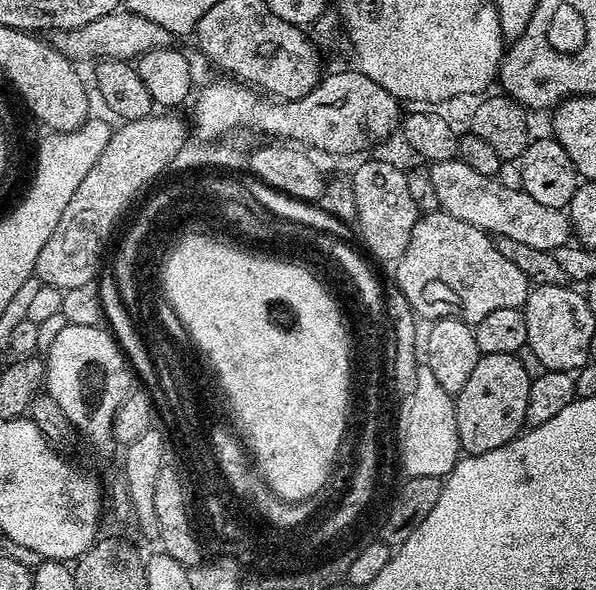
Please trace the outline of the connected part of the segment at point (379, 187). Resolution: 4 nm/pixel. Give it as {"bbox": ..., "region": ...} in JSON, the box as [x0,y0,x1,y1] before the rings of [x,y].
{"bbox":[350,161,422,263],"region":[[[364,161],[350,173],[356,208],[355,228],[360,228],[364,245],[380,261],[395,263],[410,243],[410,231],[422,216],[409,190],[409,174],[388,161]]]}

